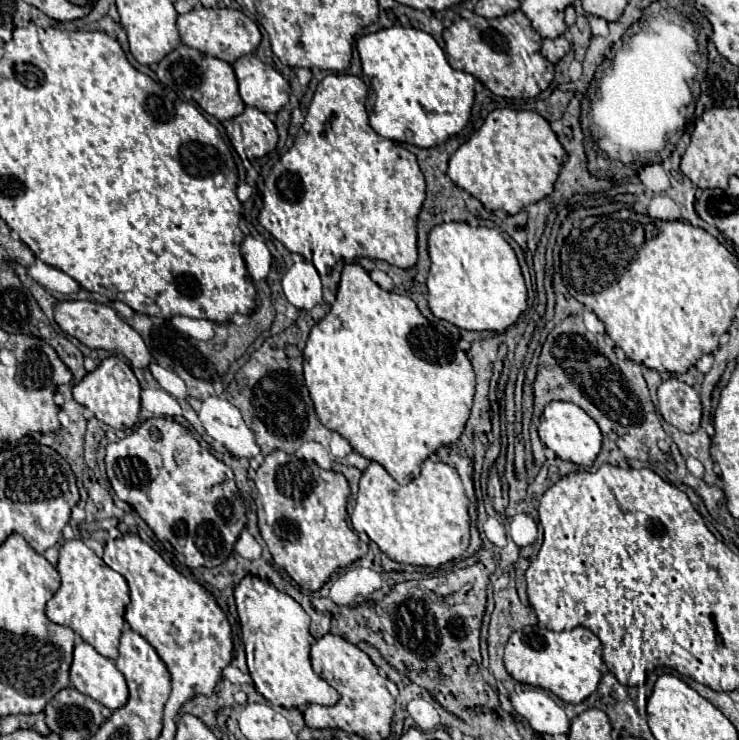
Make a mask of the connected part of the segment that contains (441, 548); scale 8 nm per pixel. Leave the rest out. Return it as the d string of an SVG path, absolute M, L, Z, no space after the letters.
M434 455L424 461L422 473L408 485L398 485L382 465L372 461L362 473L350 521L356 531L364 531L398 563L440 567L446 561L460 557L470 545L470 517L464 485L456 469Z

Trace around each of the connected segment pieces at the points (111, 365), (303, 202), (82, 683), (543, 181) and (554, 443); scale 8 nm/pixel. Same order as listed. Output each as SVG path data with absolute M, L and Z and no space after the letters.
M116 355L104 359L92 373L88 373L82 381L78 381L72 391L74 391L74 399L80 405L84 405L88 411L94 413L96 419L104 421L112 429L128 431L138 421L138 415L140 415L140 385L138 385L138 379L134 377L132 369L130 369L130 365L126 365Z
M348 73L326 75L314 93L306 121L300 127L294 145L278 159L264 181L264 207L258 215L258 223L288 251L312 261L322 275L330 273L330 269L342 259L368 257L402 269L414 267L418 261L416 221L426 197L424 175L414 153L392 139L380 137L368 125L368 113L364 107L366 95L368 89L360 77Z
M78 643L70 667L71 687L96 699L108 709L118 709L128 701L128 687L116 663L100 655L92 645Z
M494 109L484 125L450 157L448 177L490 211L516 215L554 191L564 149L550 123L534 111Z
M552 401L552 403L548 403L548 407L542 413L538 433L540 433L542 443L548 449L552 449L560 459L572 461L576 465L590 467L596 461L598 453L600 453L602 433L600 433L598 423L584 409L580 409L574 403L566 403L566 401Z

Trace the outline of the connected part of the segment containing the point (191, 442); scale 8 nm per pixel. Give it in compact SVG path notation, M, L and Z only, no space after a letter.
M152 417L146 419L132 435L116 443L108 443L106 473L116 495L136 509L160 541L170 541L180 563L190 569L222 565L246 525L246 509L238 495L232 469L218 461L208 449L200 447L200 443L176 421Z

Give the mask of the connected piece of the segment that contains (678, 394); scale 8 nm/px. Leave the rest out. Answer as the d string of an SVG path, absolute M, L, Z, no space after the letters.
M670 377L658 387L658 409L666 423L684 433L692 433L700 427L702 405L700 395L684 381Z

